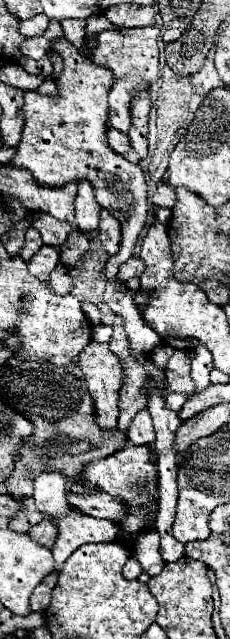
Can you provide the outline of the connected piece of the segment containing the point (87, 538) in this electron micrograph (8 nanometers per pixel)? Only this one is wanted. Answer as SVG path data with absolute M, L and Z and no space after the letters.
M68 512L68 516L58 522L58 538L52 546L55 570L59 571L64 560L86 542L112 542L116 538L116 524L112 520L98 520L90 516L82 516L78 512Z

